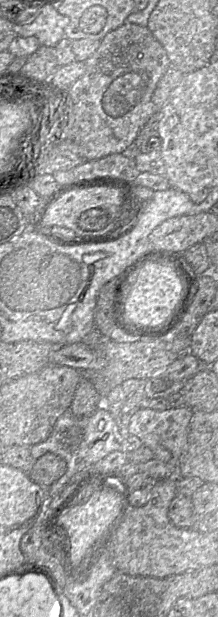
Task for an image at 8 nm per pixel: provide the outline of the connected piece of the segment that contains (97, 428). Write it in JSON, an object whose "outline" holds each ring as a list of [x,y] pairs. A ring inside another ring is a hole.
{"outline":[[[103,404],[89,416],[77,417],[68,408],[60,415],[49,437],[38,444],[30,446],[35,460],[47,452],[54,453],[65,460],[65,473],[50,487],[45,489],[50,497],[60,493],[69,480],[80,471],[92,467],[109,453],[114,451],[131,452],[143,445],[141,439],[129,432],[127,427],[119,427],[111,411]]]}

